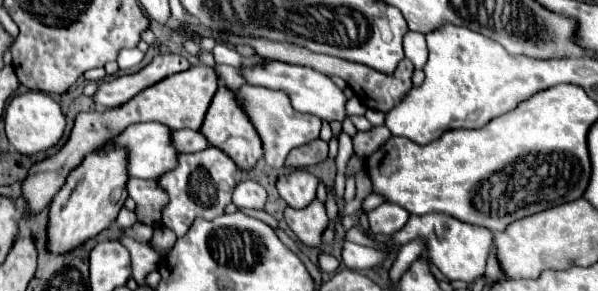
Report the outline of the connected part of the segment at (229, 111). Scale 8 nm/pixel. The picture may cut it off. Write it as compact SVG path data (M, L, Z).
M223 85L217 89L217 93L215 93L215 97L211 101L211 107L209 107L207 117L203 121L203 127L201 127L201 133L209 139L211 145L225 151L241 169L253 167L263 157L261 137L255 131L255 127L251 125L247 113L243 113L243 107L241 107L241 103L237 99L237 93L223 87Z

